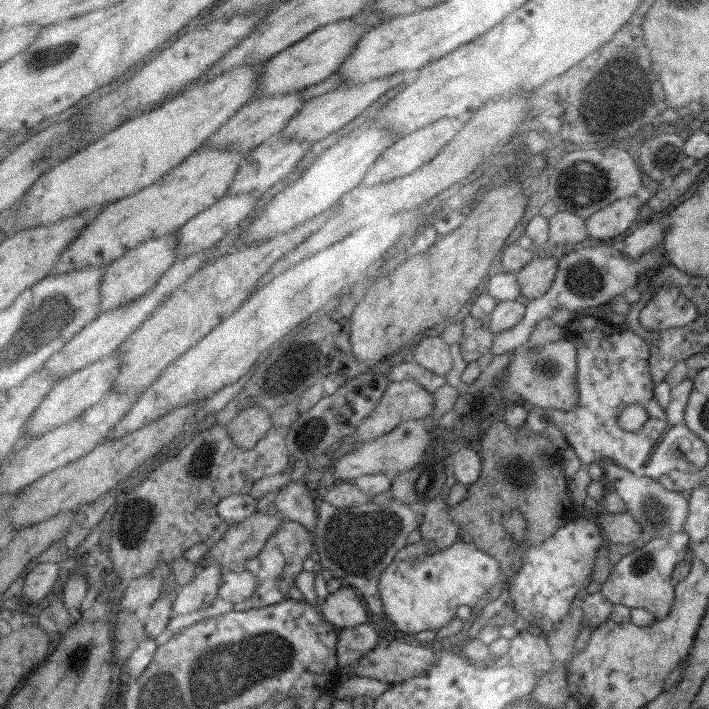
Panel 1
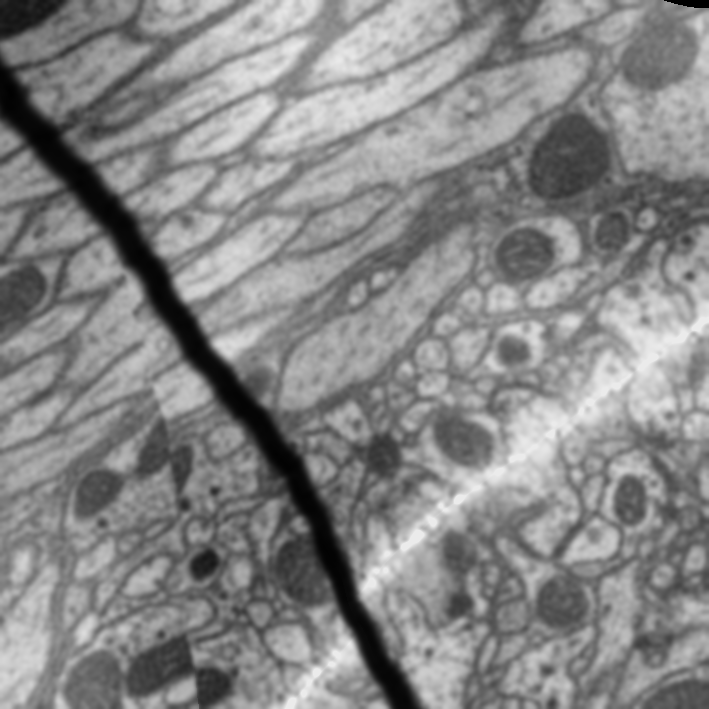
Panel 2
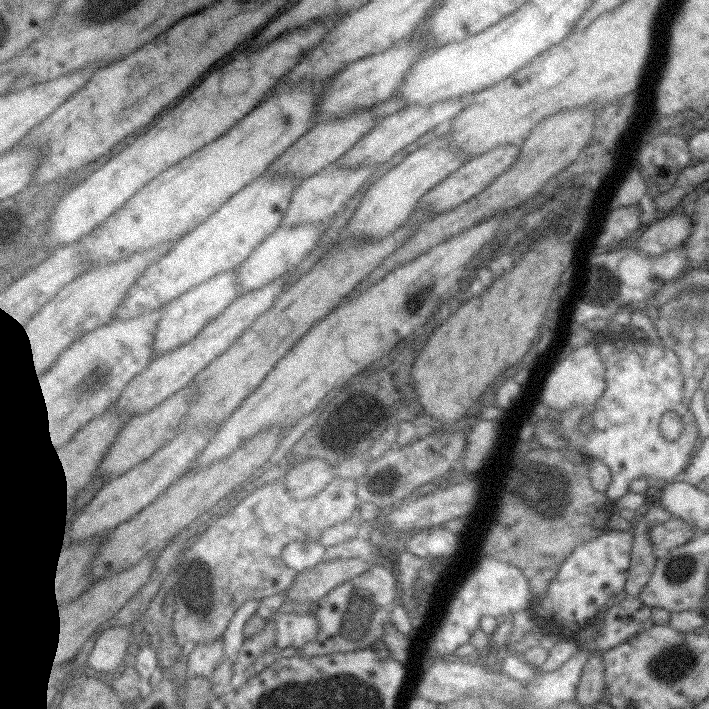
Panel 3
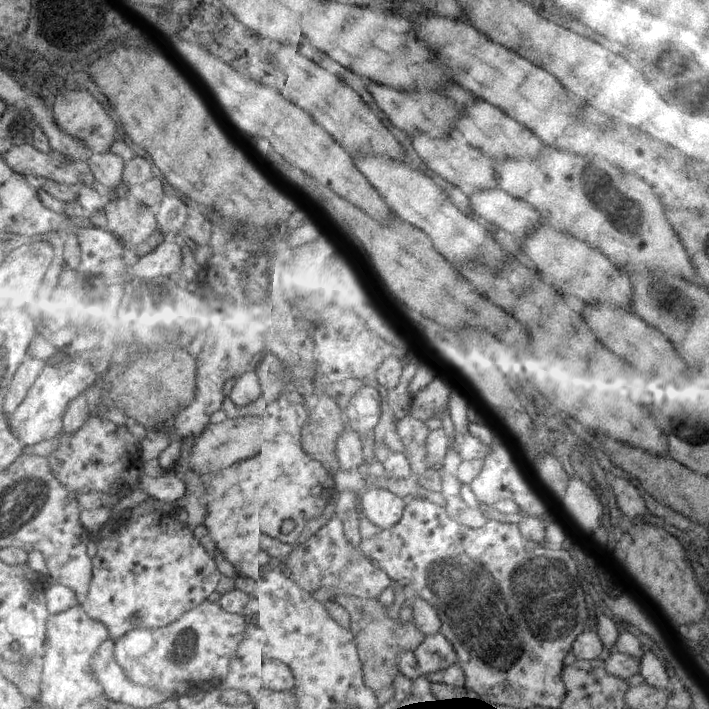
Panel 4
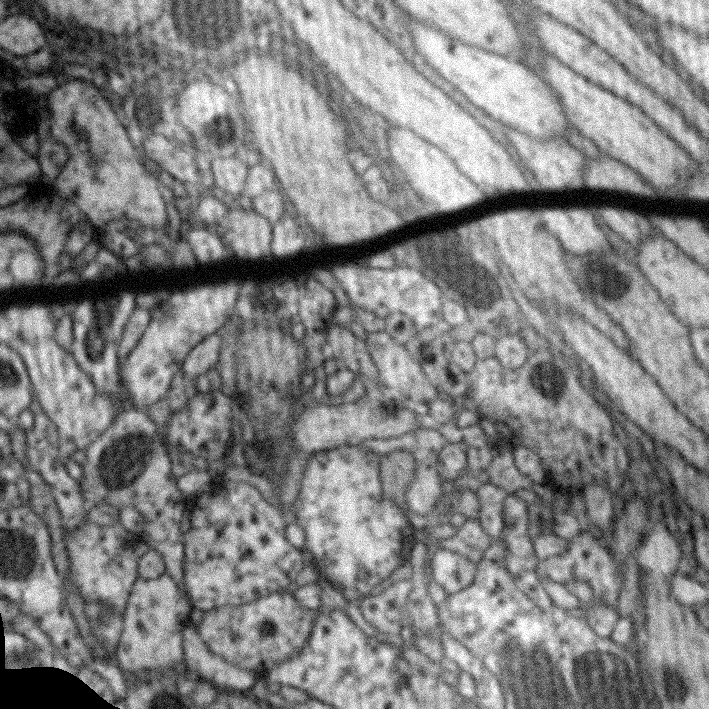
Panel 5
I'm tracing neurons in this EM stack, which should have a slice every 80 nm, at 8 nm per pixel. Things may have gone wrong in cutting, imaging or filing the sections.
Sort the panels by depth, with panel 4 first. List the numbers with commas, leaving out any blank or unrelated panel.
4, 5, 2, 1, 3

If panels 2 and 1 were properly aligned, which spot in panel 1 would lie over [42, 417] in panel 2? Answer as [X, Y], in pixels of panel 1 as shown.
[79, 443]

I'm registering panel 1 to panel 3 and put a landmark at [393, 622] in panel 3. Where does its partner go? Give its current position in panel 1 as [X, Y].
[312, 577]

